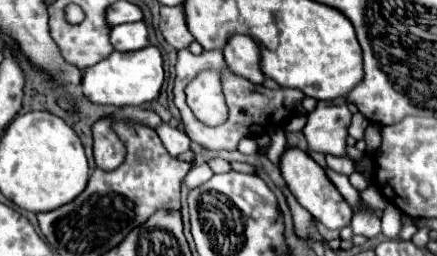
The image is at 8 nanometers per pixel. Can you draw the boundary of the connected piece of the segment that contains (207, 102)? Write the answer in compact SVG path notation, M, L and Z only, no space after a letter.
M201 72L186 87L186 99L194 115L206 125L220 125L228 117L228 107L222 102L220 75Z

